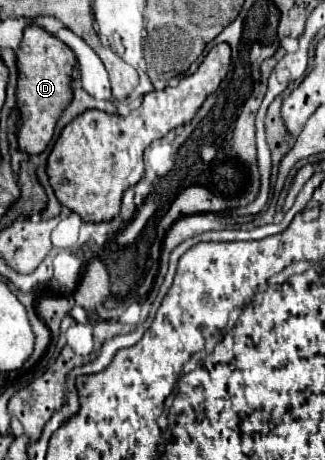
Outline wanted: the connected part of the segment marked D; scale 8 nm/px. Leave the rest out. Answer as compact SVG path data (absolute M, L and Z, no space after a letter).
M30 23L24 29L24 39L16 51L18 65L18 87L16 87L16 109L18 109L18 149L28 155L38 155L46 149L54 135L56 121L64 107L72 101L72 71L76 65L74 53L58 37L48 35L40 25Z

